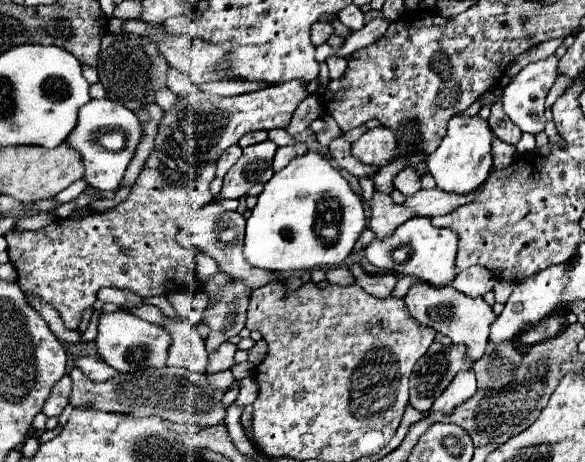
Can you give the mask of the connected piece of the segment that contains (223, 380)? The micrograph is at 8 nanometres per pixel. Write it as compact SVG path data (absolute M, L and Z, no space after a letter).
M223 370L223 372L215 372L215 374L207 374L207 378L209 378L209 384L211 384L213 388L221 388L221 390L229 388L229 384L233 382L233 374L231 374L231 370Z

